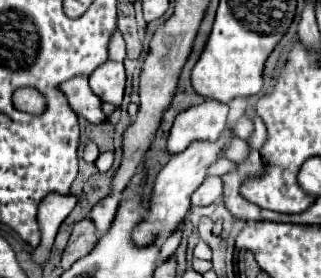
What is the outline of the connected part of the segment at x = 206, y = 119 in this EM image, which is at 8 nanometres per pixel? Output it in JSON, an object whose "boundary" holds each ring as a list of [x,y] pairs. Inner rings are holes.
{"boundary":[[[205,99],[201,105],[181,111],[169,133],[169,153],[181,153],[195,139],[213,141],[219,137],[227,127],[227,111],[229,107],[215,99]]]}

